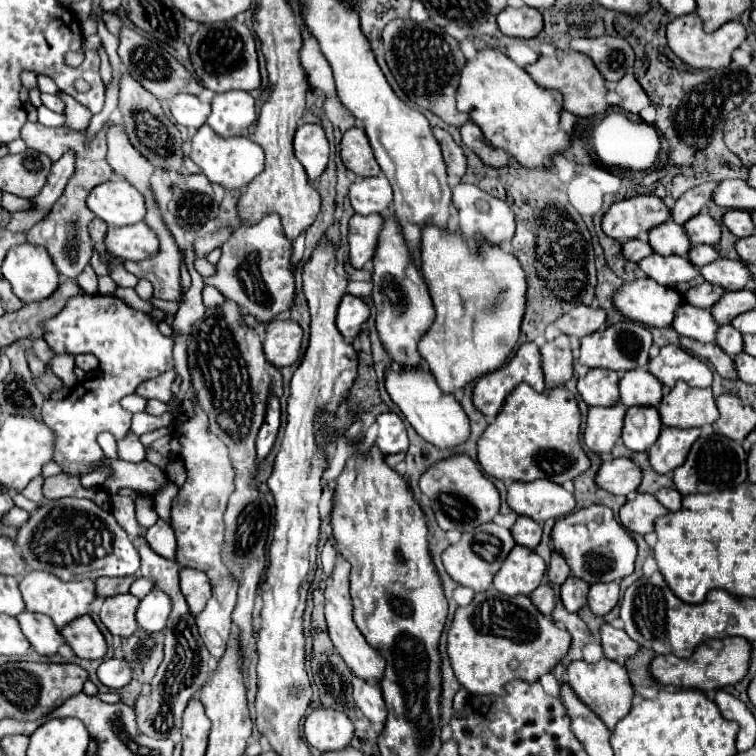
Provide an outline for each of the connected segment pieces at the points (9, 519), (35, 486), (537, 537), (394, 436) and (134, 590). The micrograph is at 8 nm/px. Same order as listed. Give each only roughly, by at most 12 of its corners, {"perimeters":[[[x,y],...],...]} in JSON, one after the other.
{"perimeters":[[[13,508],[5,514],[5,524],[25,524],[29,512]],[[37,476],[29,482],[23,494],[33,500],[41,502],[41,486],[43,476]],[[519,516],[511,528],[515,544],[535,548],[541,524]],[[395,412],[377,416],[377,446],[385,454],[407,450],[407,430]],[[139,577],[129,592],[139,600],[154,587],[153,581]]]}

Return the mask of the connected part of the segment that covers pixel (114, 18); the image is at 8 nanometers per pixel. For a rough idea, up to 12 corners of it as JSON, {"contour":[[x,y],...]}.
{"contour":[[113,12],[103,14],[107,30],[113,36],[121,34],[121,18]]}

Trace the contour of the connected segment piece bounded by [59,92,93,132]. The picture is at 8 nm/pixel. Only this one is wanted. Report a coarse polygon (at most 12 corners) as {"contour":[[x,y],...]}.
{"contour":[[59,92],[65,102],[65,126],[69,130],[87,130],[91,112]]}

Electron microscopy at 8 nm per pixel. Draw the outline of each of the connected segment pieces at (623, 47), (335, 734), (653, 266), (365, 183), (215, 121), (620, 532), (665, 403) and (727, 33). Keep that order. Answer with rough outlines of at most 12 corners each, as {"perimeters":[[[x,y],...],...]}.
{"perimeters":[[[575,38],[609,82],[633,70],[635,52],[625,38]],[[317,708],[303,732],[319,752],[349,746],[353,724],[343,712]],[[651,254],[639,266],[663,286],[691,282],[699,270],[683,256]],[[383,174],[351,184],[357,214],[383,214],[393,202]],[[221,92],[207,124],[221,136],[247,134],[251,92]],[[603,504],[557,520],[553,546],[587,584],[629,576],[635,540]],[[683,380],[657,406],[665,426],[695,428],[719,416],[711,388]],[[701,18],[667,24],[669,48],[691,68],[725,68],[747,38],[741,22],[707,34]]]}

